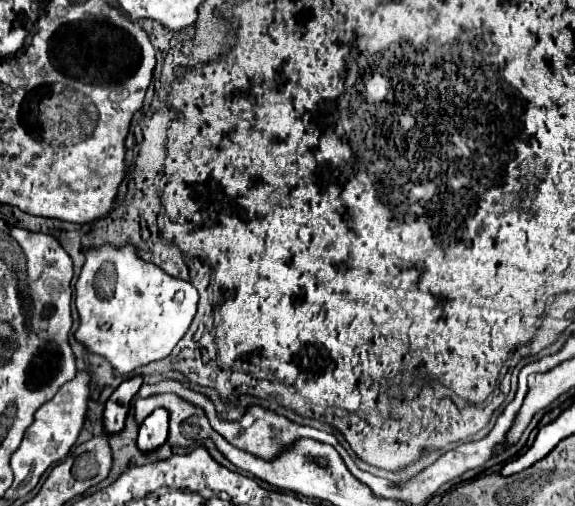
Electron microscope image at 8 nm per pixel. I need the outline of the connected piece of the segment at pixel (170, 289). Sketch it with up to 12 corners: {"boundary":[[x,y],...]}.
{"boundary":[[135,245],[85,249],[77,341],[121,375],[165,359],[199,293]]}

